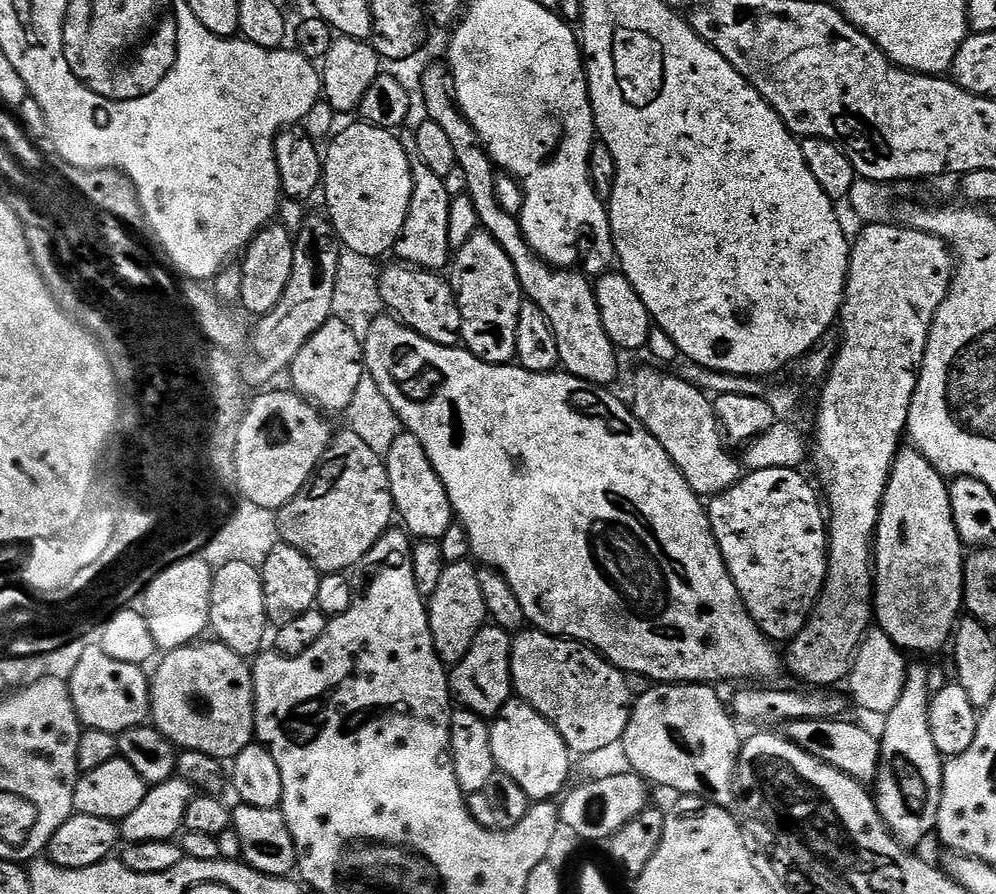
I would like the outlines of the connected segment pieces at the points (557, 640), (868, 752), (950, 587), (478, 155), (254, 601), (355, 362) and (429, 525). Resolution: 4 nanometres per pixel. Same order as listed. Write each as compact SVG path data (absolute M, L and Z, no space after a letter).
M525 630L515 637L512 641L512 686L515 695L519 699L525 700L530 706L534 706L534 710L538 710L538 714L542 714L550 721L558 730L558 734L562 734L562 738L566 742L569 752L579 754L581 757L590 754L591 751L596 751L604 746L609 746L610 743L618 743L624 739L624 731L628 725L628 719L632 713L634 703L633 696L626 688L626 675L621 672L615 664L608 663L601 653L593 650L587 644L581 644L575 640L561 638L559 636L549 636L547 632L539 630Z
M829 718L826 720L790 720L786 725L786 735L794 746L806 750L826 766L834 766L834 770L842 770L859 784L871 785L876 778L880 765L880 738L874 731L863 728L860 724L851 724L848 718Z
M911 446L901 447L896 454L896 461L892 463L892 473L886 486L884 501L880 503L880 517L874 537L874 620L878 628L885 632L890 639L905 653L910 652L936 652L940 647L947 645L953 639L954 629L961 619L964 607L964 558L965 545L960 542L960 535L954 526L954 514L950 506L950 494L948 493L949 481L920 453Z
M432 62L422 78L422 94L425 95L426 109L429 119L438 122L442 130L454 145L456 167L466 173L466 195L474 202L474 210L478 210L480 228L489 232L506 250L506 258L514 262L514 270L518 274L520 291L527 303L538 306L542 314L550 322L550 330L554 330L554 338L558 342L560 368L570 376L577 376L591 384L612 386L616 375L620 372L620 364L616 361L618 349L612 345L606 334L606 326L602 326L602 314L598 310L596 289L593 281L583 271L553 268L528 245L528 239L520 229L520 221L515 216L506 214L498 204L496 193L496 177L498 169L492 163L483 142L472 129L471 122L460 113L456 98L452 91L452 78L443 63Z
M226 562L226 566L215 569L210 594L210 628L213 633L216 631L215 639L219 643L242 657L255 657L265 647L264 635L270 632L270 625L257 565L250 562Z
M330 319L298 350L290 369L291 387L299 396L313 404L324 414L347 413L354 390L361 381L364 367L364 346L354 330L343 320Z
M401 434L386 455L392 506L395 515L406 529L409 537L417 541L434 540L439 542L454 523L452 503L446 494L446 486L442 486L442 478L438 478L438 470L430 462L422 442L410 434Z

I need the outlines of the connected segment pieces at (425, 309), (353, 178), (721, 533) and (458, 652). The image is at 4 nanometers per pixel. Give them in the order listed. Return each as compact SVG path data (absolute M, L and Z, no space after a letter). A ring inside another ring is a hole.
M392 262L388 269L384 268L379 273L380 296L383 307L406 327L422 334L422 338L430 342L454 348L462 340L462 314L458 310L451 283L440 276L443 275L436 270L413 268L410 264Z
M363 122L342 128L331 137L328 152L326 148L323 153L326 216L345 249L380 258L383 252L395 249L408 217L413 161L395 131Z
M768 468L768 469L755 469L749 471L748 473L741 475L740 481L732 486L730 490L726 490L722 494L718 494L717 496L711 497L707 501L706 507L708 510L708 517L710 518L710 526L714 530L714 538L718 542L718 550L722 550L722 558L726 562L726 570L730 574L730 578L734 582L734 586L738 590L738 594L740 595L741 602L744 603L746 606L746 610L751 614L754 618L754 622L756 625L764 631L764 635L768 637L769 640L773 642L781 642L780 640L784 640L783 642L791 641L793 636L796 636L803 628L806 626L806 622L808 621L809 616L812 614L812 609L816 607L816 599L820 597L820 591L824 589L824 579L826 578L826 574L828 573L828 526L826 523L826 512L825 509L822 507L822 500L821 497L818 495L817 489L814 487L812 489L812 484L810 481L807 480L806 477L803 476L803 471L797 470L795 468L792 469L782 469L782 468Z
M472 562L447 565L438 582L438 590L434 590L426 607L436 653L445 665L455 666L459 660L466 658L474 638L485 627L488 616L486 602L482 602L482 586L478 586L477 565Z

